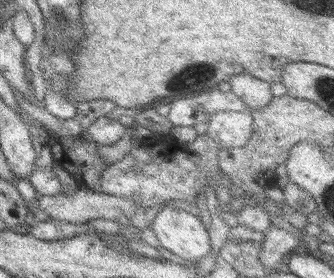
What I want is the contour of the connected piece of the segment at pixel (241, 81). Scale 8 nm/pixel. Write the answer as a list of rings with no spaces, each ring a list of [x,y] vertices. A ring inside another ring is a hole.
[[[234,74],[228,80],[235,96],[242,98],[253,112],[261,106],[265,106],[271,100],[271,84],[248,74]]]

